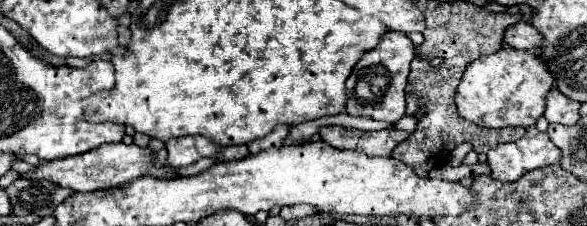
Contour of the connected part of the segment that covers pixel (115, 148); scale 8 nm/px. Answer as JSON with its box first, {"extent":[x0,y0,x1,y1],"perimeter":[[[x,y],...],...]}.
{"extent":[22,143,176,191],"perimeter":[[[104,143],[102,147],[96,147],[94,151],[70,157],[70,159],[56,159],[40,163],[34,171],[22,173],[24,179],[38,179],[38,181],[52,181],[56,185],[68,187],[72,191],[98,191],[98,189],[112,189],[120,187],[136,177],[142,175],[154,175],[154,177],[176,177],[176,173],[168,171],[166,167],[154,167],[152,165],[152,151],[142,149],[138,145],[124,145],[124,143]]]}

